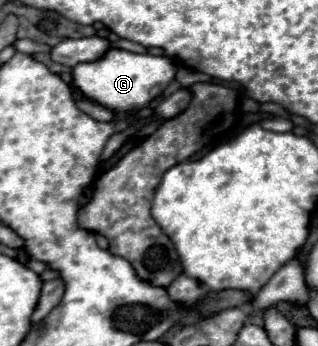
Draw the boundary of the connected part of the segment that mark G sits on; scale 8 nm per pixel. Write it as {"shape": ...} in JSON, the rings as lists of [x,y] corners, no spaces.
{"shape":[[[112,48],[106,52],[104,58],[92,64],[78,64],[72,70],[74,86],[106,108],[114,112],[132,112],[142,108],[152,100],[152,92],[162,90],[168,82],[176,76],[176,62],[168,56],[154,56],[154,54],[132,54],[126,50]]]}

